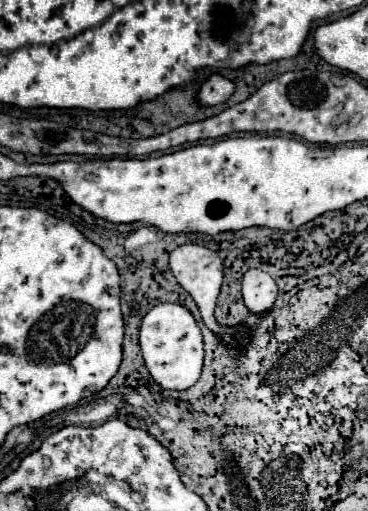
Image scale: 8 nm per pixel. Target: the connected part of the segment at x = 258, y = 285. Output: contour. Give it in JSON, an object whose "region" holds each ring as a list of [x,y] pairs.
{"region":[[[248,270],[242,278],[242,296],[250,314],[264,314],[274,308],[278,286],[274,278],[262,270]]]}

